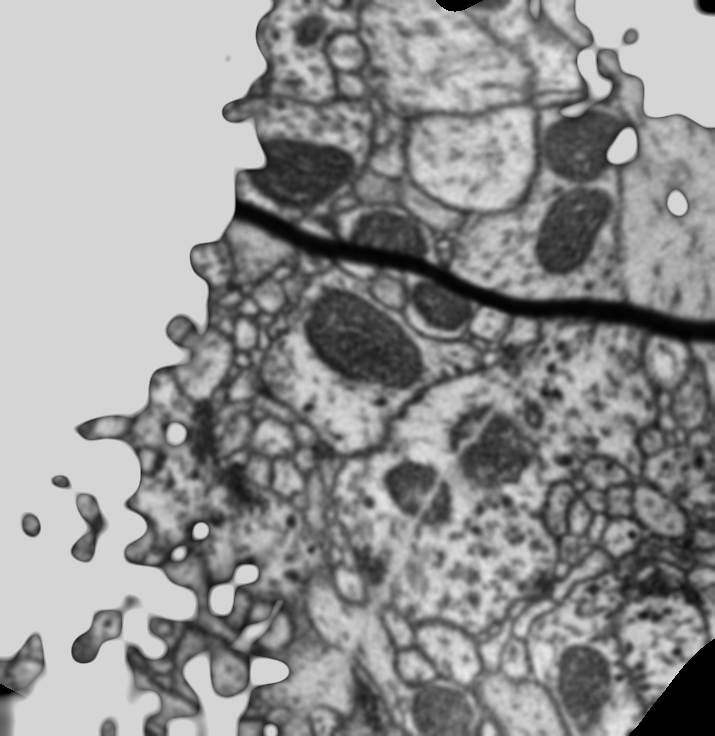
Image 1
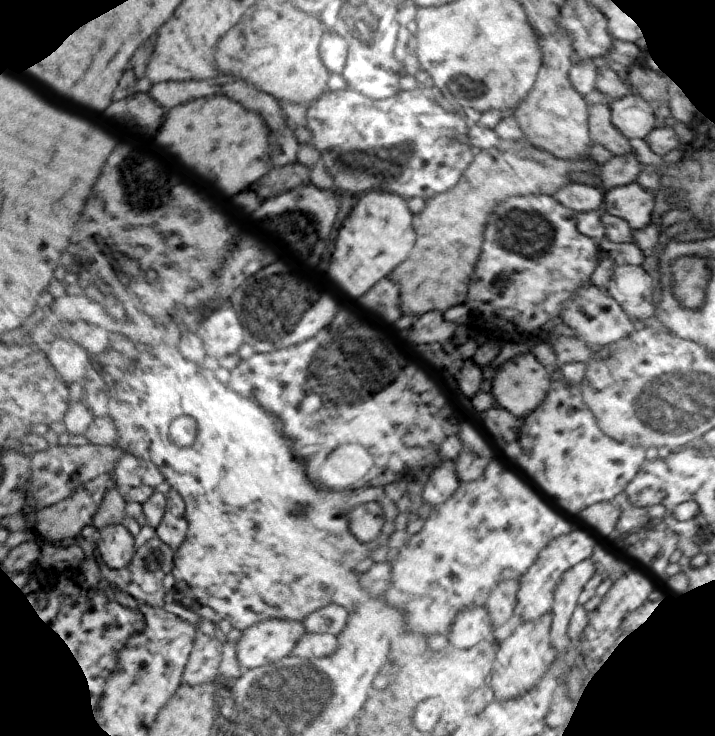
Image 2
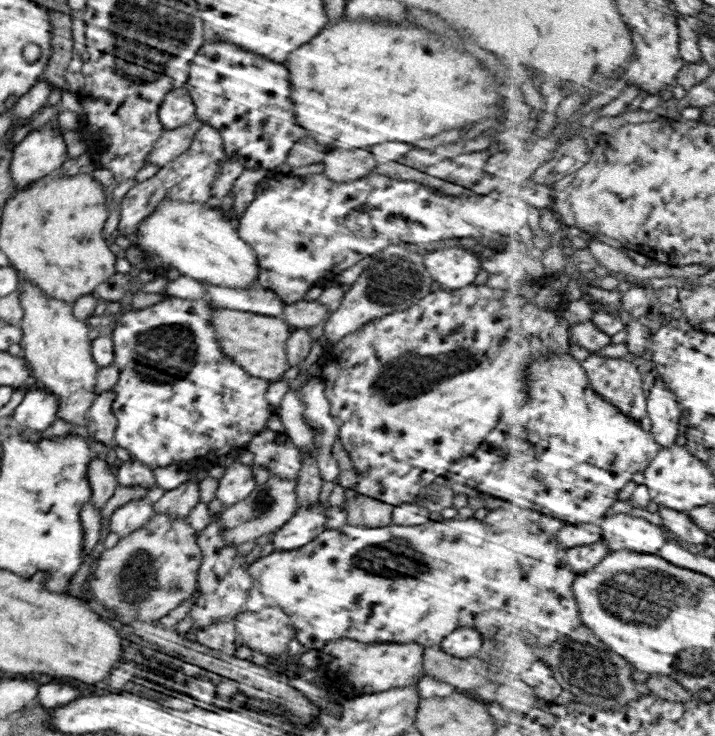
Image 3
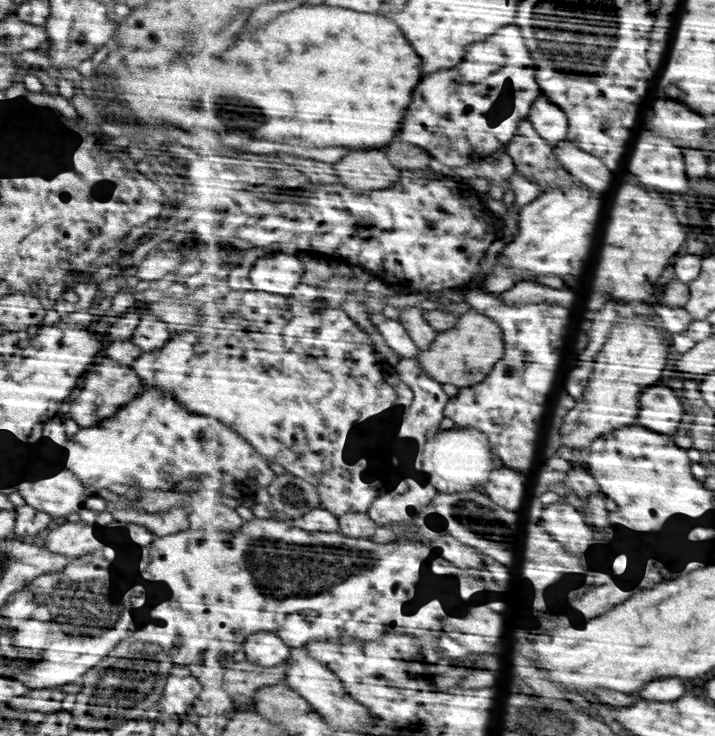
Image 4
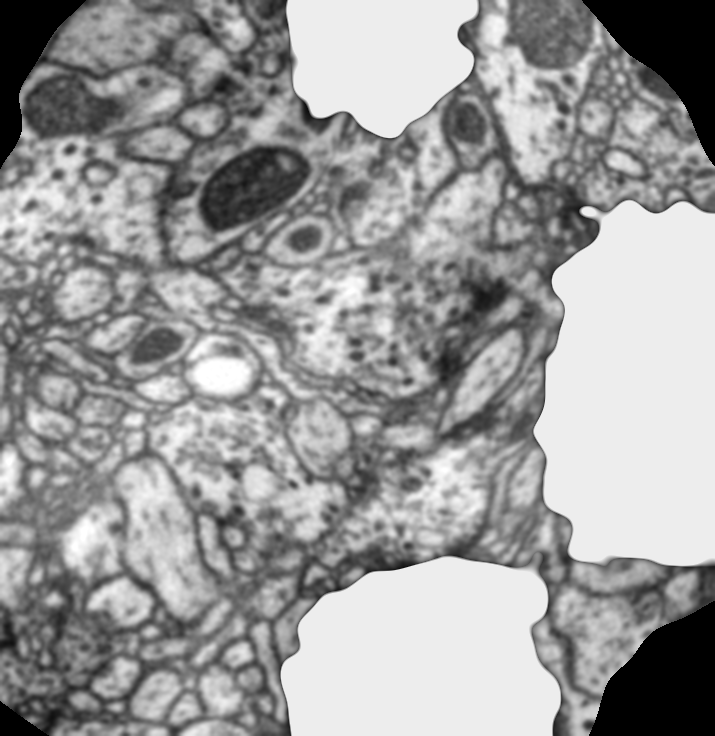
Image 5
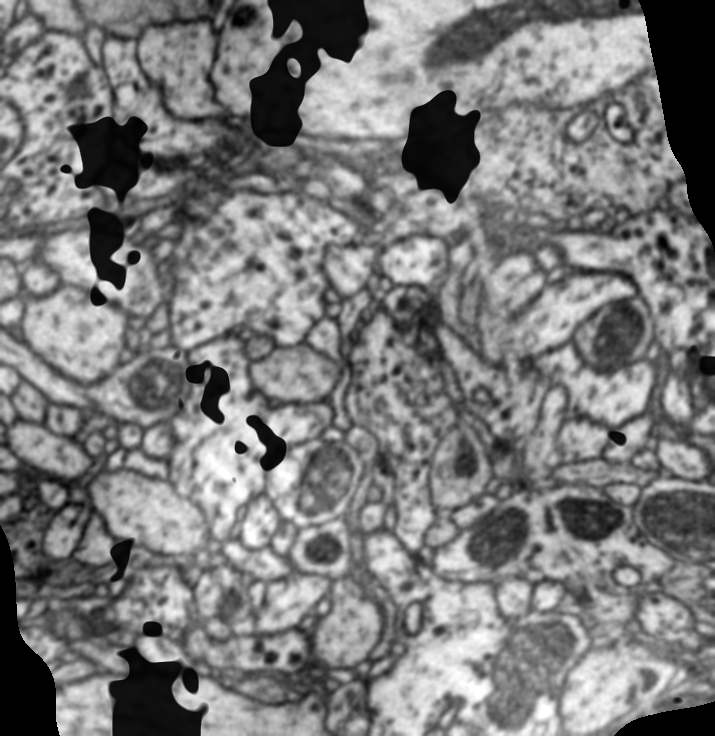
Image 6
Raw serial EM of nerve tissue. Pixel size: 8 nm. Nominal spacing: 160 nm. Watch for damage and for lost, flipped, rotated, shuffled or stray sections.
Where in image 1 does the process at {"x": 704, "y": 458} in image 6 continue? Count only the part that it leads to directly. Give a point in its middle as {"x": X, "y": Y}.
{"x": 453, "y": 655}

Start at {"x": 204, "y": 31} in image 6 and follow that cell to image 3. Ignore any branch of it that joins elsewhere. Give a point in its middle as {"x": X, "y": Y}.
{"x": 267, "y": 14}

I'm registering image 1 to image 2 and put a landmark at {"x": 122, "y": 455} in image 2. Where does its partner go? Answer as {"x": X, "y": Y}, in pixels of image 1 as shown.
{"x": 612, "y": 455}

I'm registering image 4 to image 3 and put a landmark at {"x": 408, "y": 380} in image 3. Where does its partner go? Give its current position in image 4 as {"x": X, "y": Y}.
{"x": 322, "y": 384}

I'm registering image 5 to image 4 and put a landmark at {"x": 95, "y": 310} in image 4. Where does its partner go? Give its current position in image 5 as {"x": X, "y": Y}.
{"x": 562, "y": 185}

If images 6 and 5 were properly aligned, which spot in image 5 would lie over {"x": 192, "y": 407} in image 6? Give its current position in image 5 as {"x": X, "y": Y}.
{"x": 267, "y": 500}

